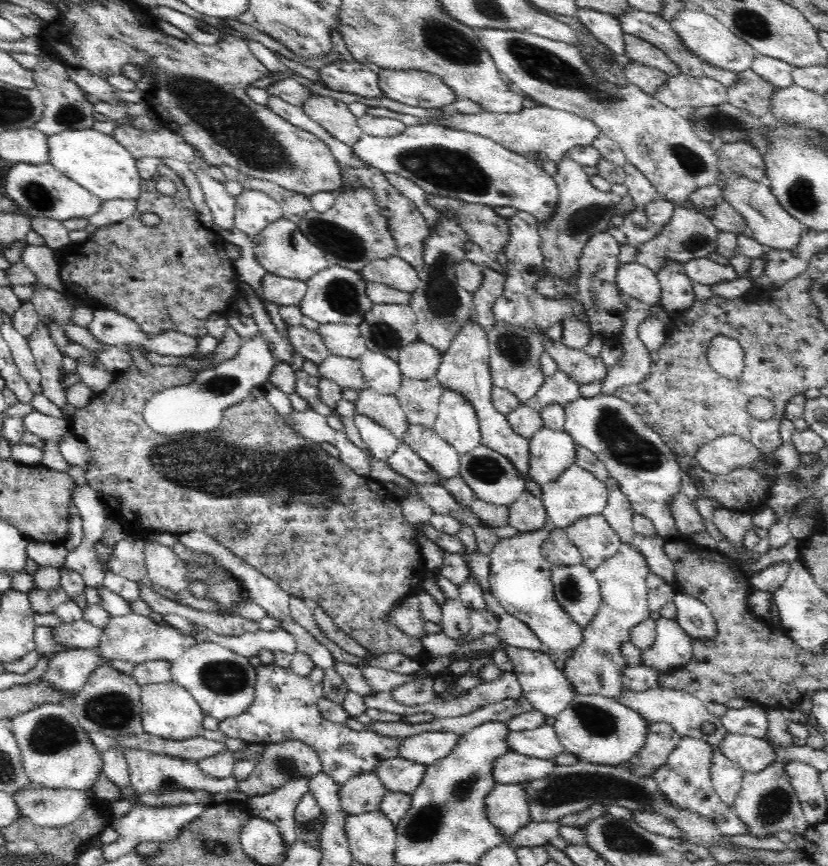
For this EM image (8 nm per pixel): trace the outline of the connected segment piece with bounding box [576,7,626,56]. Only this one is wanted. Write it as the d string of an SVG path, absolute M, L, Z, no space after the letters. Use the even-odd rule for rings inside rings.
M580 7L576 16L584 26L616 55L625 55L626 41L622 21L610 13L598 12L593 8Z

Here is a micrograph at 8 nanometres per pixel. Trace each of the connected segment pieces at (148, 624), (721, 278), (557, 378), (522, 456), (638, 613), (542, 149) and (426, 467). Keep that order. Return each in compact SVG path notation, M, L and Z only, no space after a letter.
M130 612L124 616L109 616L106 626L101 629L98 647L100 647L100 656L105 661L117 659L136 666L148 661L170 661L173 663L197 642L198 640L192 634L182 632L166 621L156 622L149 616Z
M708 256L694 257L683 262L684 271L688 273L692 284L718 284L718 282L733 281L739 277L735 268L729 264L718 264L708 259Z
M558 369L552 376L545 377L535 398L530 398L525 406L538 413L549 404L550 406L560 404L565 407L574 400L581 398L579 388L575 382L570 380L568 374L564 374Z
M473 320L462 326L462 331L454 338L450 348L442 355L435 377L444 389L460 394L476 411L480 424L481 444L490 447L495 452L500 452L509 458L526 479L526 489L540 497L541 487L528 477L530 462L530 440L519 436L510 425L509 418L496 409L493 404L494 379L490 370L490 347L487 332L482 330Z
M622 544L614 556L606 557L596 568L594 576L600 582L601 603L590 622L583 628L582 644L574 648L569 658L564 660L563 674L571 682L577 693L600 695L616 698L621 692L628 691L621 687L620 674L626 668L620 654L620 645L629 640L629 630L645 618L650 617L646 586L649 566L642 553L630 544Z
M538 104L524 106L518 112L509 113L482 110L476 114L466 114L460 111L448 111L446 107L442 107L439 117L430 119L429 122L442 128L485 136L501 144L504 148L525 157L534 156L534 154L546 155L558 165L560 159L572 147L590 145L599 135L598 128L590 120L571 112L564 112Z
M404 443L398 447L398 451L387 463L395 472L417 484L440 486L445 482L444 477L433 466L414 452L413 448Z

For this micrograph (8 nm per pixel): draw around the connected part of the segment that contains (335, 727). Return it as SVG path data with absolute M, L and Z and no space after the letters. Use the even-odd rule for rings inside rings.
M274 664L256 667L256 698L246 712L219 722L219 729L228 736L246 743L279 743L283 740L300 740L319 756L322 772L339 785L353 776L373 771L381 759L397 756L402 738L384 736L370 728L358 732L346 723L335 723L322 717L317 705L318 696L306 676L299 676L289 668Z

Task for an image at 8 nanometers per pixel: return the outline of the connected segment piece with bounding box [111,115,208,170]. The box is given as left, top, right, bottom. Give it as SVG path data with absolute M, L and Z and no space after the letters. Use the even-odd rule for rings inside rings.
M129 116L124 117L124 124L117 126L111 133L112 138L117 140L132 155L134 160L142 157L165 157L184 161L196 161L204 170L208 168L208 162L201 160L194 153L194 147L186 142L179 134L168 128L160 132L142 132L127 125Z

